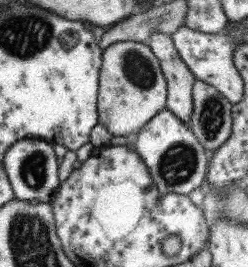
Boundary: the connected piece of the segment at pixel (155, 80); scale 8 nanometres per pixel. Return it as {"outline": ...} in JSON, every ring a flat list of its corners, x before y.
{"outline":[[118,41,102,49,98,73,98,122,111,136,131,139,166,105,166,81,147,43]]}

